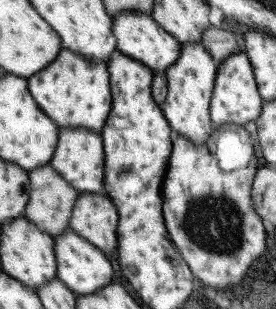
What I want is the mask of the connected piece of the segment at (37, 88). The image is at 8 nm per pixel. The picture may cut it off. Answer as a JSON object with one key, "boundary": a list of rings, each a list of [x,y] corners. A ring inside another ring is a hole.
{"boundary":[[[61,49],[57,57],[39,73],[27,79],[27,91],[58,128],[84,127],[99,133],[111,109],[109,74],[106,62],[85,61],[83,57]]]}

